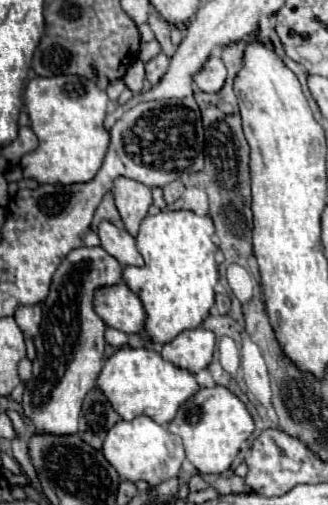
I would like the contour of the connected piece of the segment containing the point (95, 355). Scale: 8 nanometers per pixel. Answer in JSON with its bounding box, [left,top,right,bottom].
[23,248,123,434]

